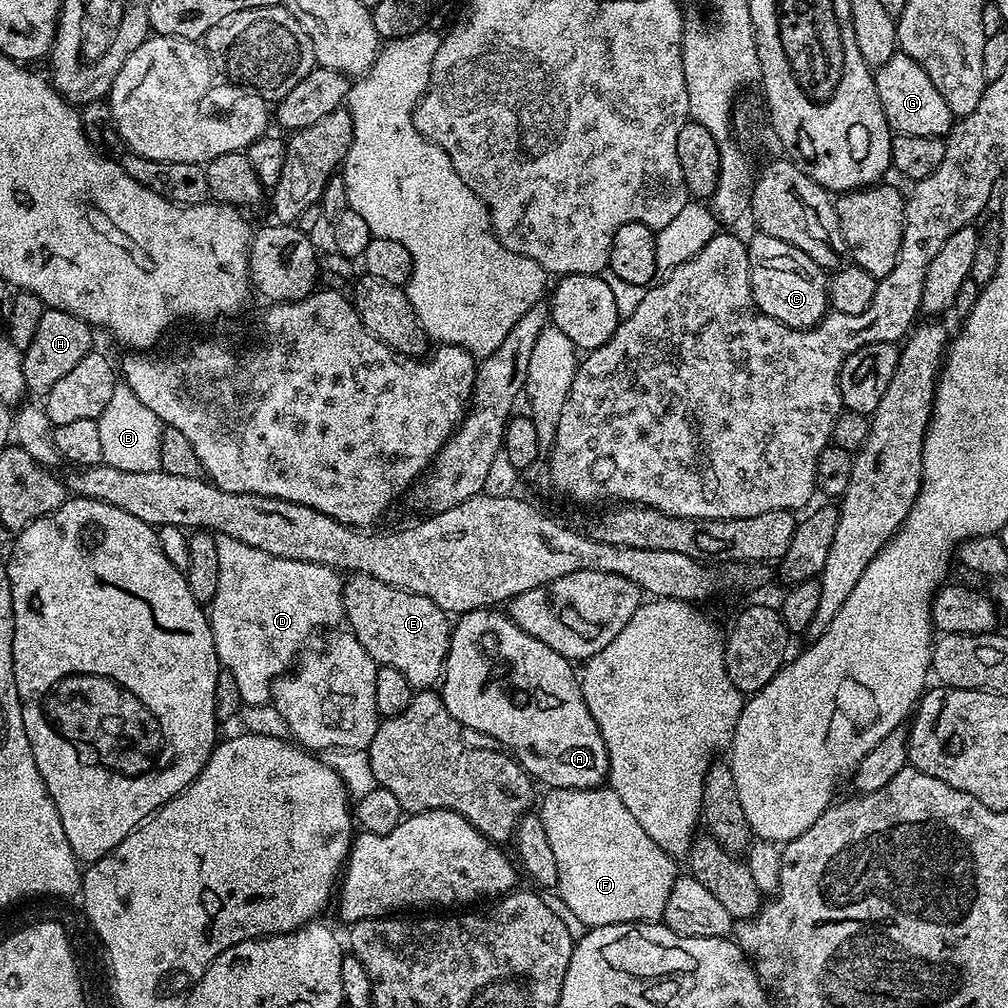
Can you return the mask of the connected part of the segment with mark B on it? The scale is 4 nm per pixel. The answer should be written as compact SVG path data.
M117 383L106 410L95 420L98 426L98 435L102 441L102 458L114 470L134 470L134 474L160 471L158 454L162 450L162 434L165 425L161 424L158 414L150 410L130 390L126 383Z

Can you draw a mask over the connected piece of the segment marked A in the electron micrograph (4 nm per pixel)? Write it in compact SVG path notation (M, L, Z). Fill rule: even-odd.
M479 608L473 612L463 613L460 620L451 625L448 638L448 655L444 658L444 675L442 677L442 695L446 710L450 710L452 717L465 729L473 728L476 732L481 732L484 736L489 736L501 749L507 750L514 757L517 764L532 777L533 781L544 783L548 788L599 788L608 778L608 751L606 742L582 698L578 672L573 661L568 660L558 650L550 650L546 642L538 642L526 630L518 627L514 621L509 620L503 611L493 610L492 608Z

